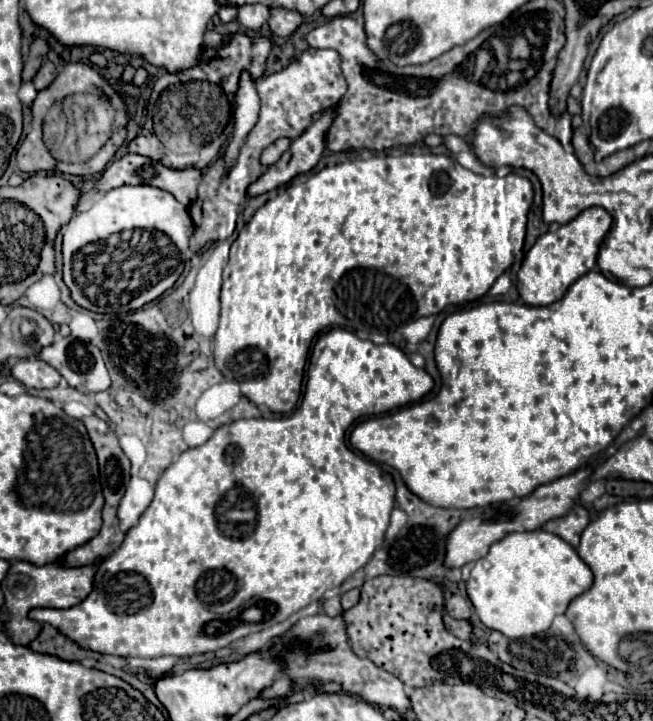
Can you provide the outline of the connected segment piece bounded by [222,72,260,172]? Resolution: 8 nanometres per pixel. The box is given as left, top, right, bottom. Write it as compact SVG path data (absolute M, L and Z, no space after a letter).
M242 72L238 90L236 90L236 112L234 112L234 130L228 146L224 148L224 168L232 168L236 162L236 156L248 136L248 132L254 128L258 120L258 110L260 110L260 98L254 88L254 80L250 72Z

